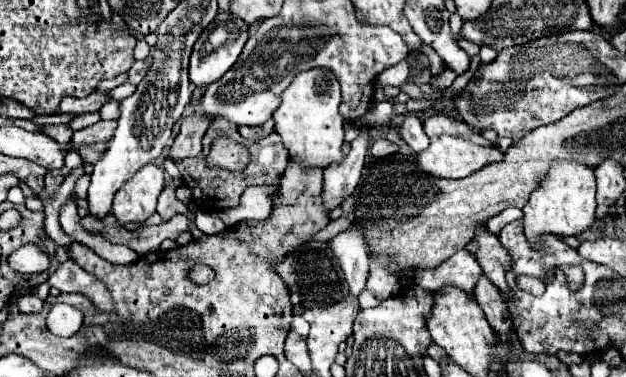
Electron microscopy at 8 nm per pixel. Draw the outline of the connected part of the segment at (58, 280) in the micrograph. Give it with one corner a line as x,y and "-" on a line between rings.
70,259
58,265
58,269
50,275
48,285
56,287
62,293
80,293
88,297
100,311
114,311
114,301
106,285

